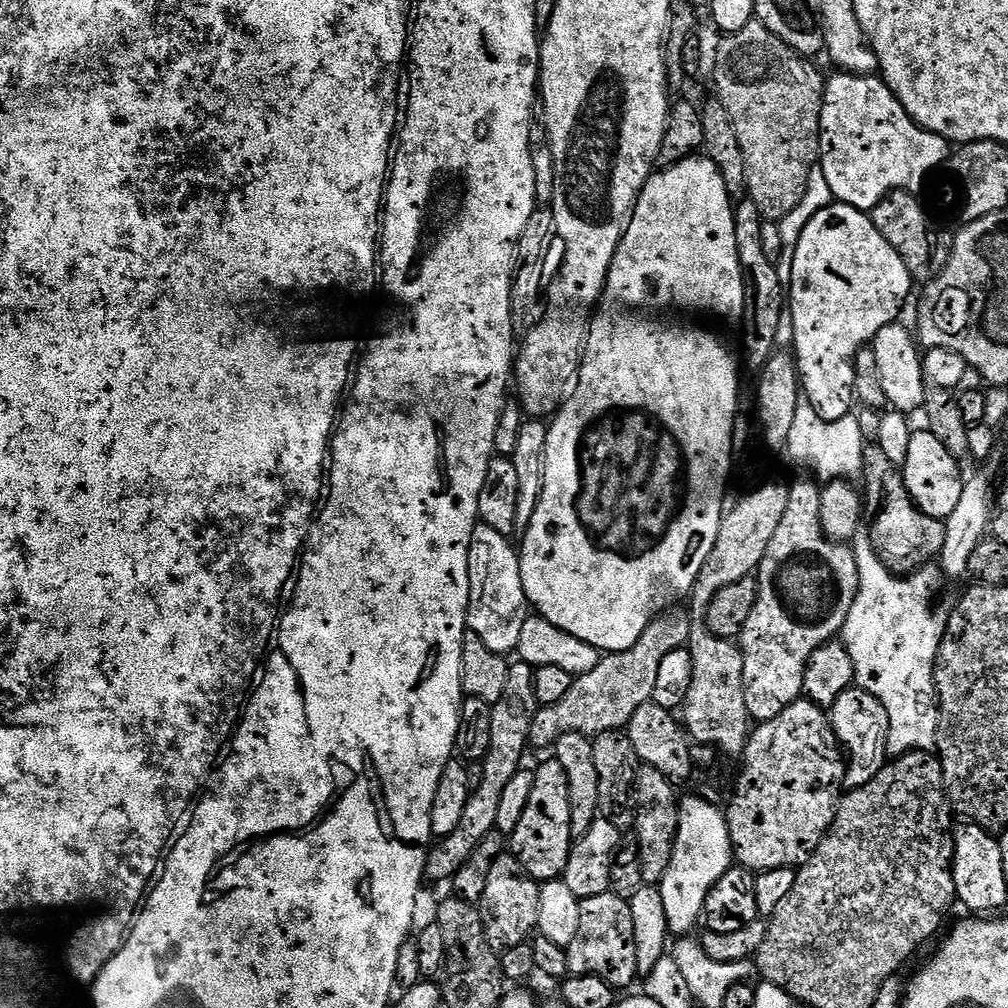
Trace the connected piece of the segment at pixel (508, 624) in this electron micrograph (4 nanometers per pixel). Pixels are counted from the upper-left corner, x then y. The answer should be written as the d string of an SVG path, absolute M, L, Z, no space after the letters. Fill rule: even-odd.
M480 522L472 532L468 551L470 598L467 631L478 634L490 650L501 654L516 652L522 622L526 622L530 615L528 595L522 586L520 558L514 544L512 548L512 542L509 537L498 534L498 530Z

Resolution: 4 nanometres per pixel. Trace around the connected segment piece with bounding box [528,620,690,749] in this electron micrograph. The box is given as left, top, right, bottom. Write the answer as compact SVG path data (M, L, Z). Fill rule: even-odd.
M672 620L669 624L662 625L661 628L658 625L659 623L656 622L649 624L648 629L635 646L624 652L605 655L598 662L598 666L594 666L594 670L577 675L572 681L570 690L566 690L566 694L562 694L562 698L558 698L558 702L541 707L533 717L532 725L529 726L529 745L533 749L534 747L551 749L555 745L556 739L562 734L577 732L583 736L595 738L603 732L614 732L627 726L634 710L638 710L638 706L651 701L654 678L658 676L658 666L662 664L662 658L666 658L666 654L670 650L685 647L688 642L690 629L688 629L686 621Z

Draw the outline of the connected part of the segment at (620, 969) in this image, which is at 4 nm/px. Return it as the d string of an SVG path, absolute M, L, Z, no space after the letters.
M609 890L596 897L581 899L579 905L577 932L566 947L569 973L573 976L597 976L614 990L630 987L638 979L631 903Z

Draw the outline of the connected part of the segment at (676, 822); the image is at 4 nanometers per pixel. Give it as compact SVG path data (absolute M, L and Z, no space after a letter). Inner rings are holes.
M647 766L637 767L636 786L634 789L635 803L644 804L636 816L636 833L634 839L640 845L640 869L644 875L645 885L659 885L670 866L672 851L676 845L676 831L680 825L678 795L673 781L667 780L658 770Z

